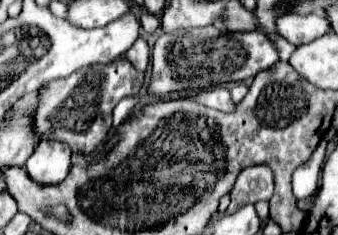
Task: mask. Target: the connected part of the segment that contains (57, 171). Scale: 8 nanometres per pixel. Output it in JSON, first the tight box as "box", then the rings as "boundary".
{"box":[25,138,71,184],"boundary":[[[41,138],[33,156],[29,156],[25,170],[37,184],[59,184],[71,168],[71,148],[57,140]]]}

